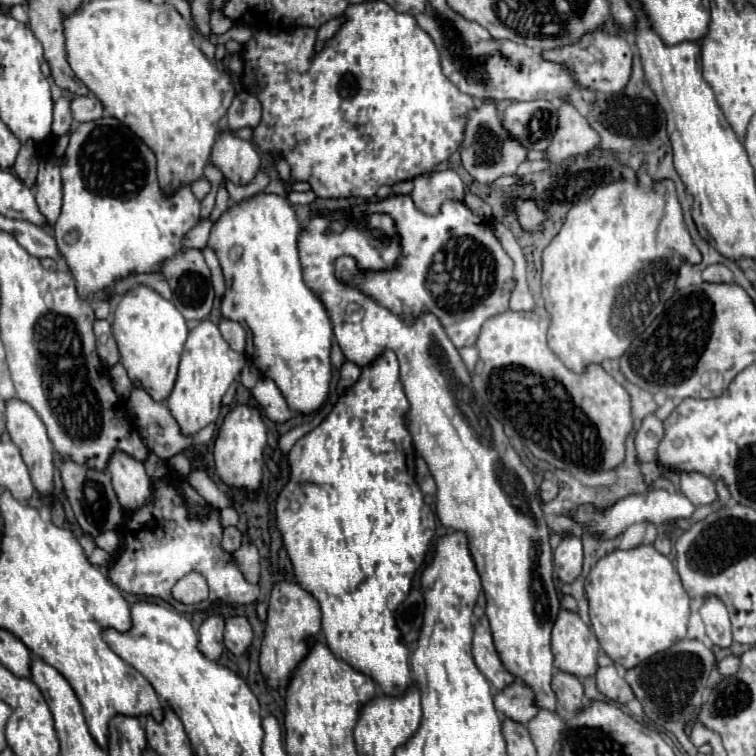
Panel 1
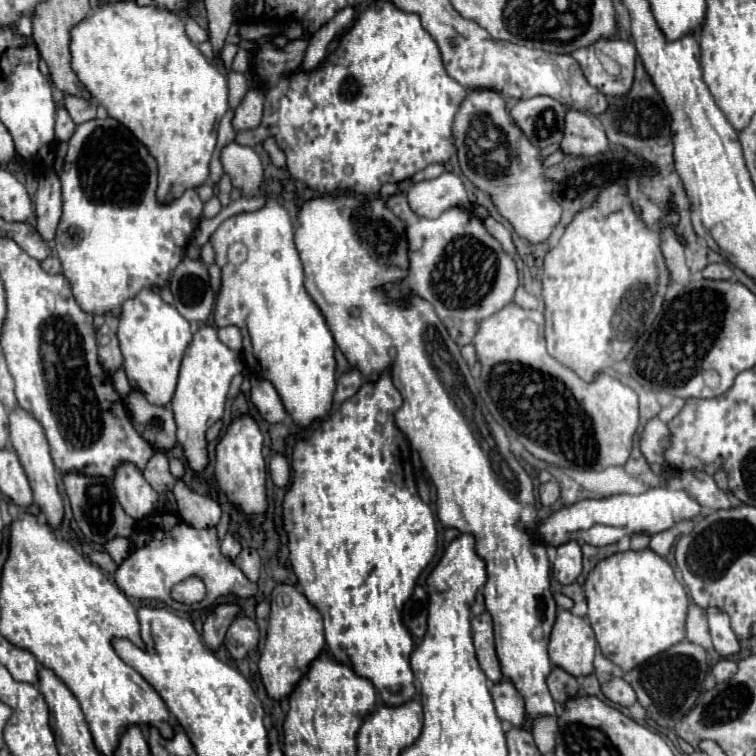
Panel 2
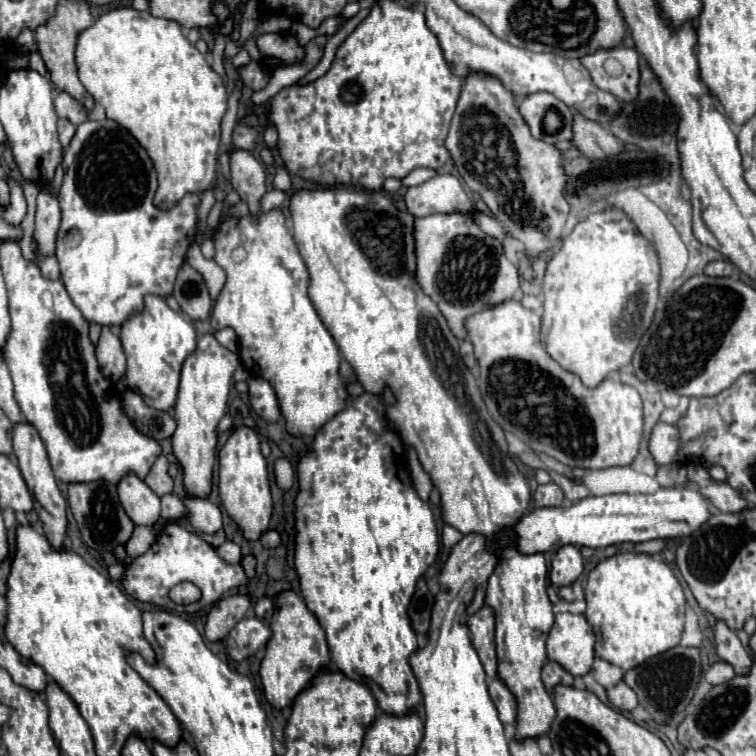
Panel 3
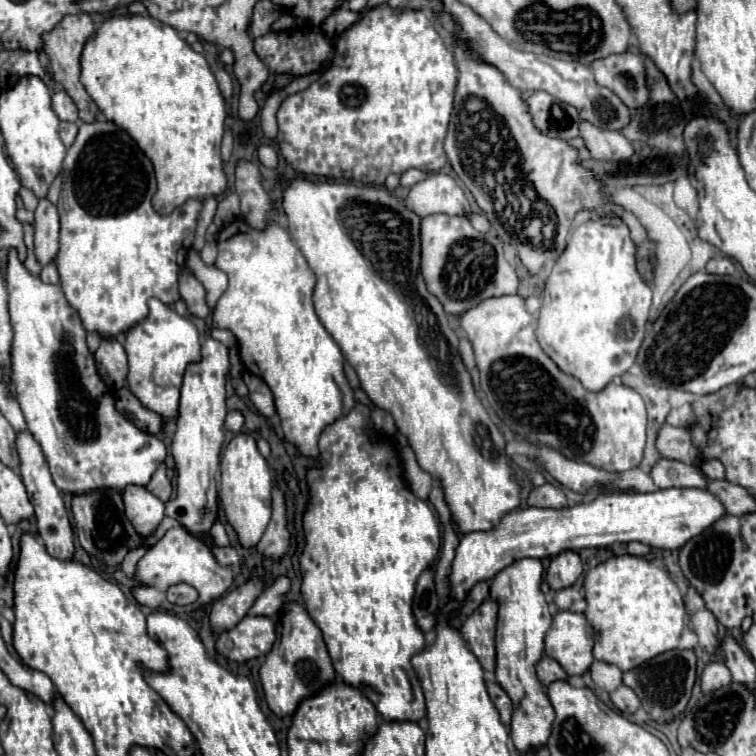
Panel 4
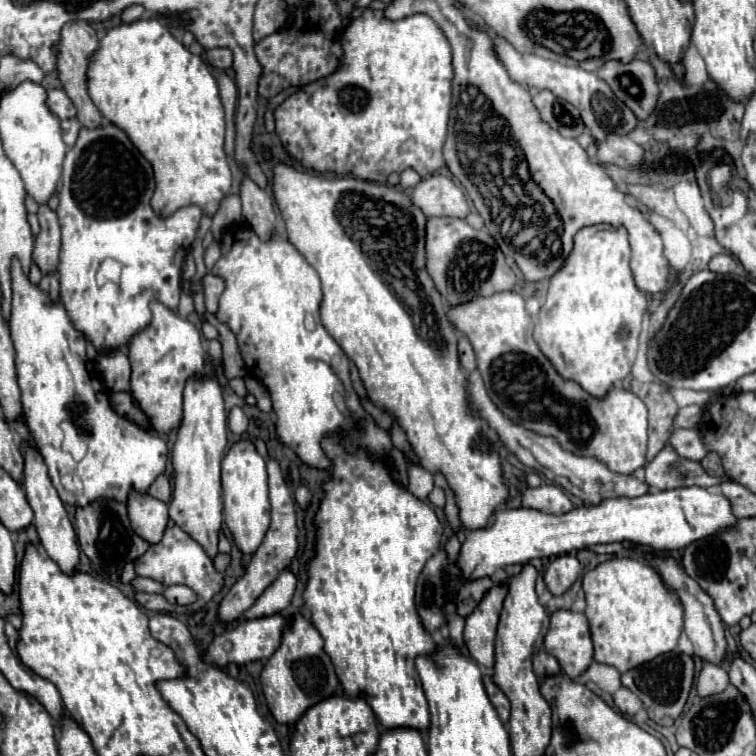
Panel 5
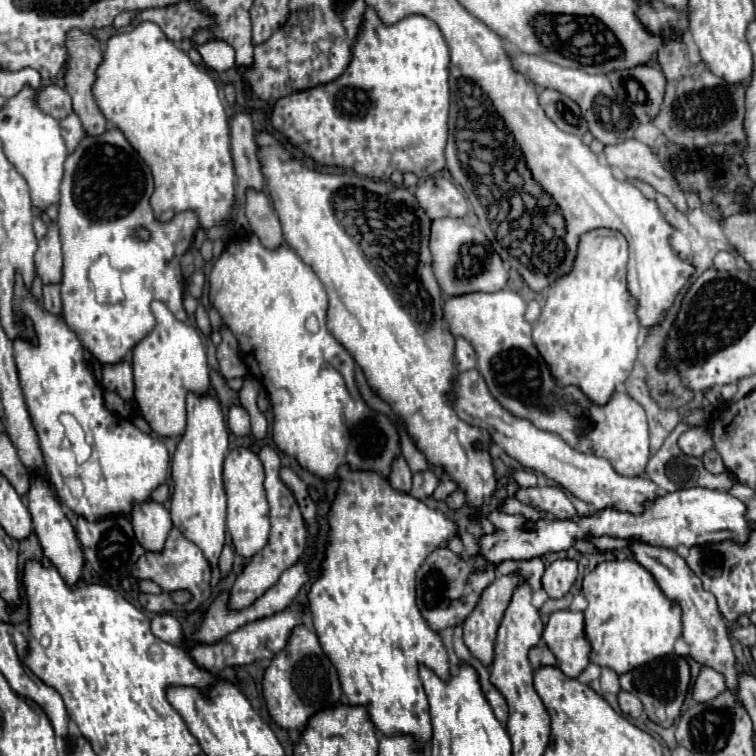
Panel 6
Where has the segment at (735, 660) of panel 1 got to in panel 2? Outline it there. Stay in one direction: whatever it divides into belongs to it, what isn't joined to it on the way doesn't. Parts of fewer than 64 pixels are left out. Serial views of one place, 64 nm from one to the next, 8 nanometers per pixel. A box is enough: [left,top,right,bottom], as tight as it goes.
[712,658,736,682]

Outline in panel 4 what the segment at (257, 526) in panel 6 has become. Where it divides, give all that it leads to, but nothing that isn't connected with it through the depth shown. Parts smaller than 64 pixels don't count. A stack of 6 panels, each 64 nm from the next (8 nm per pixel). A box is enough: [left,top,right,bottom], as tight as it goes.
[218,432,272,548]

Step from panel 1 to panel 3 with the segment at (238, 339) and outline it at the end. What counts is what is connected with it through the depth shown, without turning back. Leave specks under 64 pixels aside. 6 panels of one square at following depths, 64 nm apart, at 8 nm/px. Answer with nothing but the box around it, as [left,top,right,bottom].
[214,328,238,352]

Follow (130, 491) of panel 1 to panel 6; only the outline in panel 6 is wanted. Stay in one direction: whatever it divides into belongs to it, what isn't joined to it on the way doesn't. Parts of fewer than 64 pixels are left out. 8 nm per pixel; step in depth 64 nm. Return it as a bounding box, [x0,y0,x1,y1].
[132,500,172,552]

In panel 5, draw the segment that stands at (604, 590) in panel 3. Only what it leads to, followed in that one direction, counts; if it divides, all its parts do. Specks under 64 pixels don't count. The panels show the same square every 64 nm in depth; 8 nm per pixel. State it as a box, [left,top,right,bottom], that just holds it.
[584,558,684,672]

